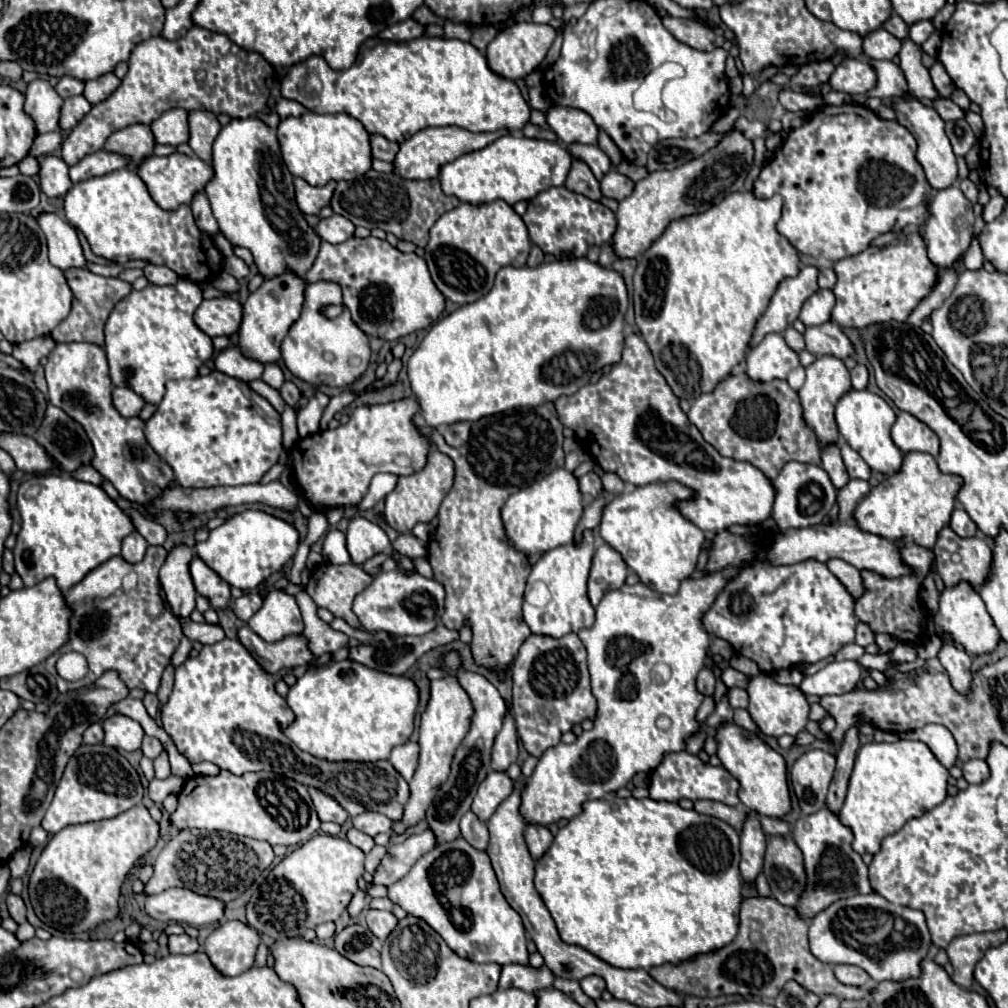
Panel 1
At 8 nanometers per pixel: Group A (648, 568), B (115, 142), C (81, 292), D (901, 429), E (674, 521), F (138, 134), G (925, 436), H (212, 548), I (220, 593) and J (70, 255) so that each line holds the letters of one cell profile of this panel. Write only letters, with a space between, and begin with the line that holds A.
A E
B F
C
D G
H
I
J

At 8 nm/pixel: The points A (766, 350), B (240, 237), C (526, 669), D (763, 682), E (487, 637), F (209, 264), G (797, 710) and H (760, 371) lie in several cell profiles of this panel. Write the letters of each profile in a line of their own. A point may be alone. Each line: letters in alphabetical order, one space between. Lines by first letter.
A H
B
C
D G
E
F

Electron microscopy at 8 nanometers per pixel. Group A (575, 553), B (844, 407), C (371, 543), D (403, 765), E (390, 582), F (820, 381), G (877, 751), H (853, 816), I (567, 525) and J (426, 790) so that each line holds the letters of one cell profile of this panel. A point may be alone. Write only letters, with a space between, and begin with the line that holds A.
A
B
C
D
E
F
G H
I
J

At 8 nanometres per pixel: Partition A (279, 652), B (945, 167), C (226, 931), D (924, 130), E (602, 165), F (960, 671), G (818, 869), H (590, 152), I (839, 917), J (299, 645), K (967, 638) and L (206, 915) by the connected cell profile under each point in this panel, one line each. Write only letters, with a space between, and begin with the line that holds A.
A J
B D
C
E H
F
G
I
K
L

